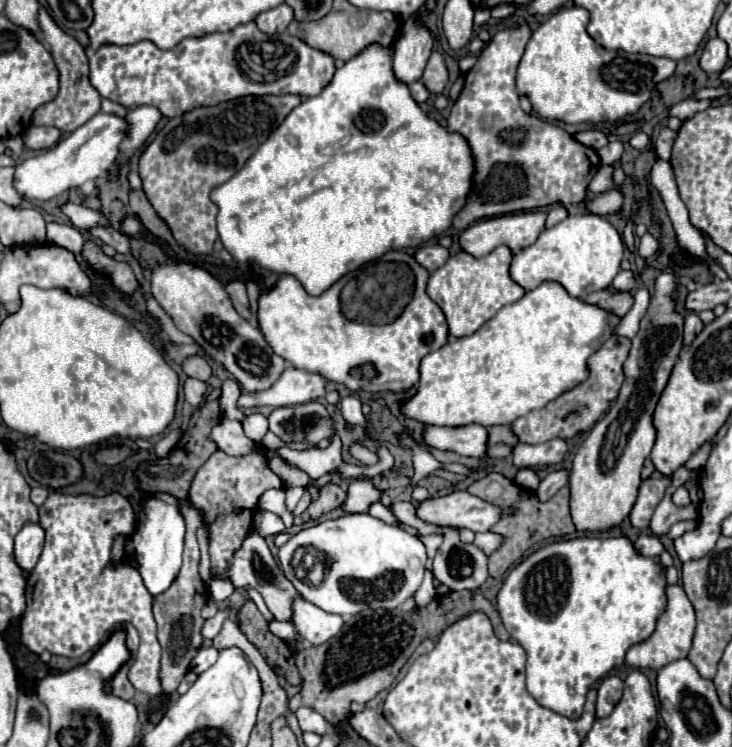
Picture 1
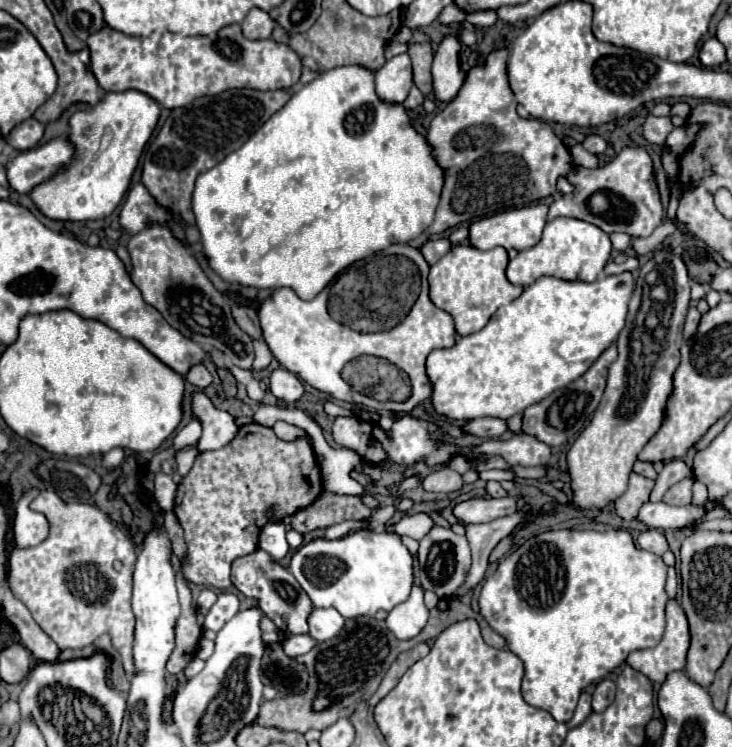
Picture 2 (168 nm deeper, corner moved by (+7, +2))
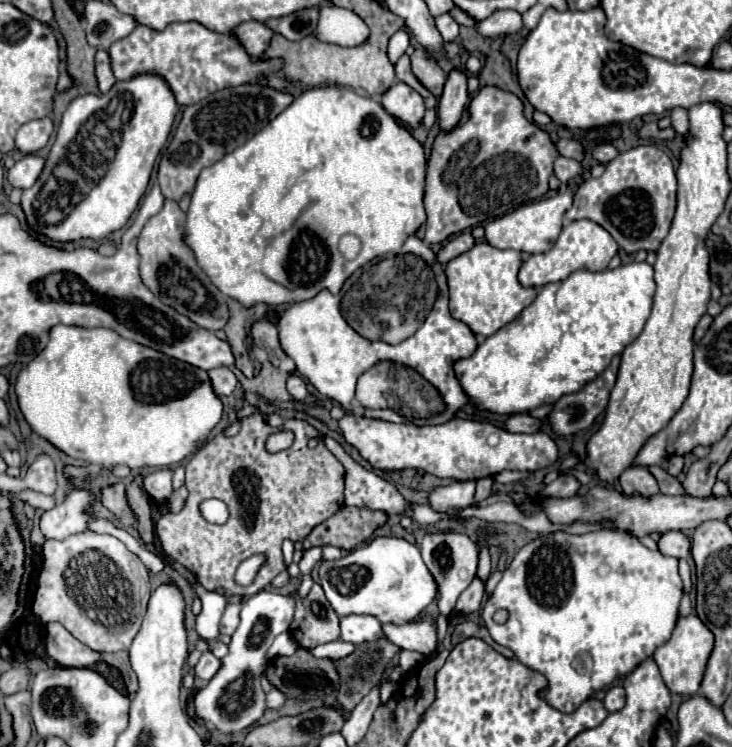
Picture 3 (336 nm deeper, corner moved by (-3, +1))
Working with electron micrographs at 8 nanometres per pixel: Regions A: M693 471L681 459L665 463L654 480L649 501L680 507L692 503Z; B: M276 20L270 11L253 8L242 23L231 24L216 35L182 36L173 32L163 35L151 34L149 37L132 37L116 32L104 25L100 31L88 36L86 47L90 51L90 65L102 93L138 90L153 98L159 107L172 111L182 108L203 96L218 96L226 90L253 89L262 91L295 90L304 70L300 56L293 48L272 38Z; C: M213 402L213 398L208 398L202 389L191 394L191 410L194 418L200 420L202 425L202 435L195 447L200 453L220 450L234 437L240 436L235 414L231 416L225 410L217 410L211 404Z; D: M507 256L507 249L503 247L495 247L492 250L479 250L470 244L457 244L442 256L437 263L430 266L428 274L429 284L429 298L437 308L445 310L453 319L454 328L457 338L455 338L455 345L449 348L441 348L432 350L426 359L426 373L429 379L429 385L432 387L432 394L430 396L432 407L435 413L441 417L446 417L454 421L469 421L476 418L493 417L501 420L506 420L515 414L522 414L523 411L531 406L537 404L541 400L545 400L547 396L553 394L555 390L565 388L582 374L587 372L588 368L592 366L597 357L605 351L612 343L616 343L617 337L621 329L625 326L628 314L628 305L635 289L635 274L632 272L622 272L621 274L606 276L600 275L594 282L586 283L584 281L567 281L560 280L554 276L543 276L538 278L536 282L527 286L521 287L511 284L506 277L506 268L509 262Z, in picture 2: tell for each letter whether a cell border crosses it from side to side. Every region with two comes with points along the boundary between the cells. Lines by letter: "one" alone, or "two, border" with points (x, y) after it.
A: two, border (692, 478), (686, 477), (677, 481), (662, 496), (662, 501)
B: two, border (240, 23), (242, 33), (250, 39), (271, 37)
C: one
D: two, border (524, 287), (516, 298), (509, 303), (501, 305), (481, 329), (458, 336)

